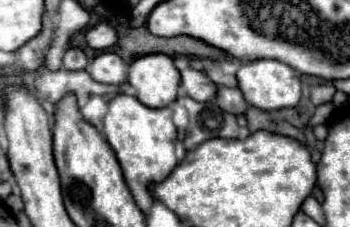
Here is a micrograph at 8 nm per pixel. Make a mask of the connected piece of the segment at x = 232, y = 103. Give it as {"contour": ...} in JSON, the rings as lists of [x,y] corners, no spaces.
{"contour":[[[219,88],[215,102],[217,102],[225,112],[235,114],[235,116],[247,114],[247,108],[249,108],[239,88]]]}

